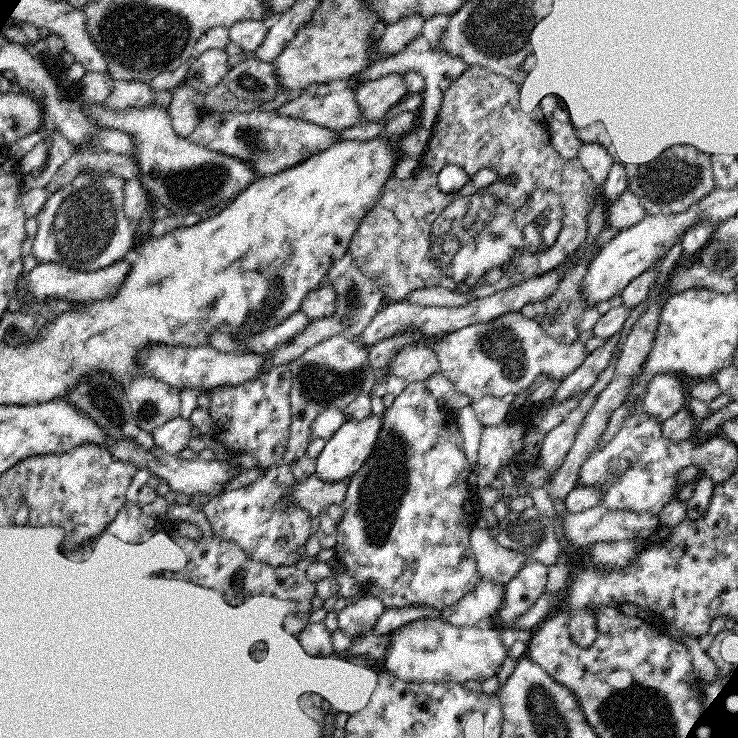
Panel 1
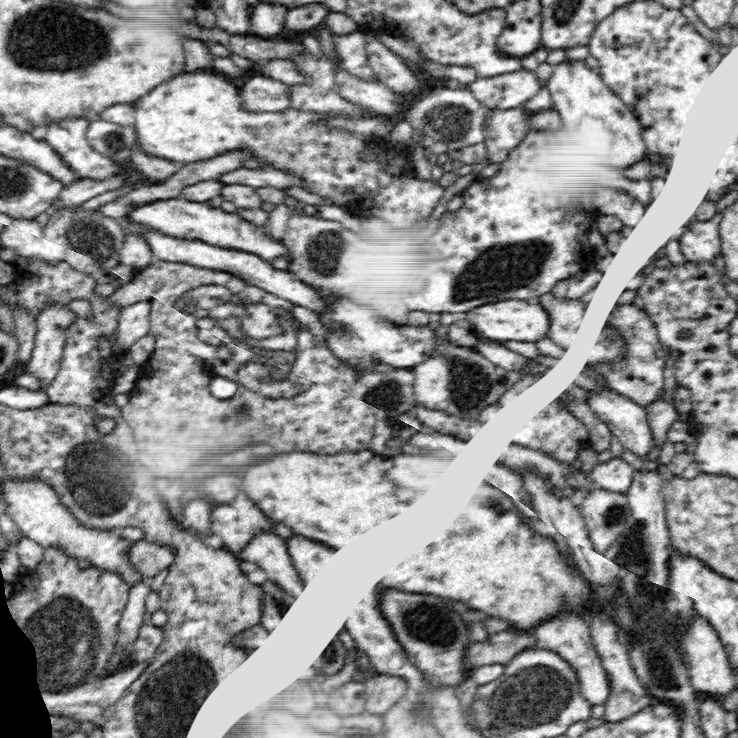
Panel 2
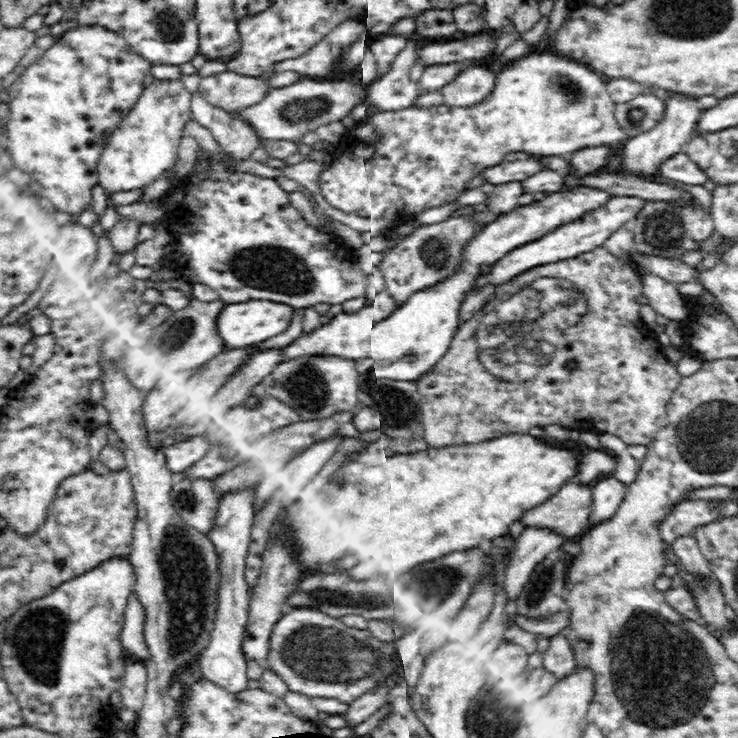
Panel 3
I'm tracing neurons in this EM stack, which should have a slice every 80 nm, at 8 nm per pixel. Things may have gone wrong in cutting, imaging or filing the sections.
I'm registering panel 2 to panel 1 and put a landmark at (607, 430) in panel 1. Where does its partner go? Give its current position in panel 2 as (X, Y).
(322, 129)

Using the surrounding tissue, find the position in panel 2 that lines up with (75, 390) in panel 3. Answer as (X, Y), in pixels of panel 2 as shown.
(707, 390)

